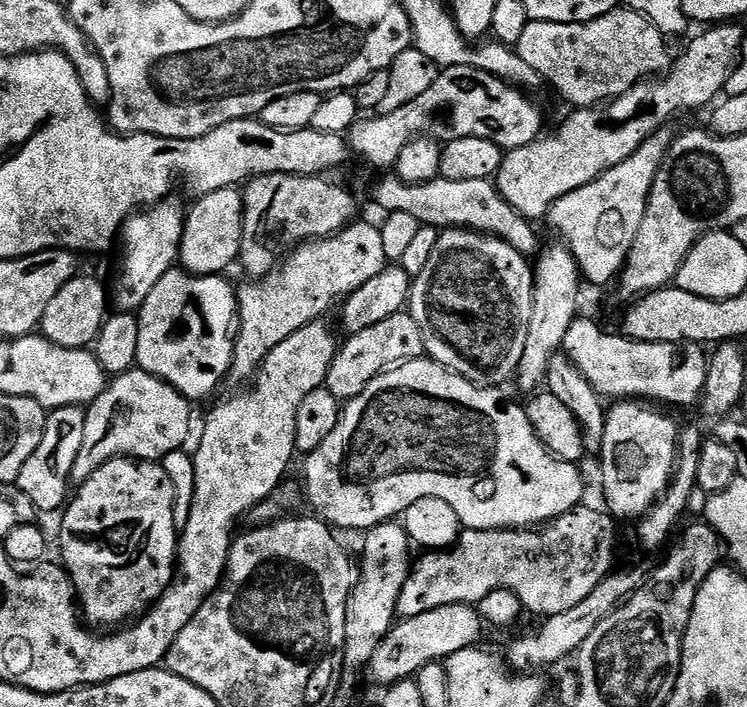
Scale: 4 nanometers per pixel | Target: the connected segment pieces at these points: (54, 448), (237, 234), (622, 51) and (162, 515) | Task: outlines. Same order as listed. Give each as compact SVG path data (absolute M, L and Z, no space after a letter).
M83 407L51 409L47 413L48 421L44 427L42 442L38 442L38 450L34 450L34 454L26 458L26 466L22 466L15 485L23 490L30 502L34 502L37 513L59 513L69 499L74 462L78 459L78 450L82 450L82 434L86 434L84 413Z
M239 187L214 190L199 197L193 208L189 207L184 220L184 234L180 243L183 271L193 276L218 276L240 259L244 237L244 198Z
M621 6L585 24L531 21L526 30L522 30L522 38L518 38L514 47L522 62L538 73L545 85L548 83L566 103L578 109L595 108L607 101L617 100L636 84L667 72L670 67L667 43L669 41L664 33L659 32L647 18L627 6Z
M111 460L106 466L94 470L86 483L75 489L62 512L60 548L64 551L63 567L72 577L83 619L89 625L127 625L143 616L171 586L178 567L178 529L174 510L175 488L162 464L151 460Z

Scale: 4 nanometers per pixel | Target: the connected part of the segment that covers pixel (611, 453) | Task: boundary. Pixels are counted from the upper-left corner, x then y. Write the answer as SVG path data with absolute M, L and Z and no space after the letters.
M616 402L607 409L602 450L598 453L607 511L621 521L644 516L663 496L676 471L678 424L640 402Z

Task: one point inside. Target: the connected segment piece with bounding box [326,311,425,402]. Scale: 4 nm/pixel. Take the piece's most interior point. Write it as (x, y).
(367, 354)

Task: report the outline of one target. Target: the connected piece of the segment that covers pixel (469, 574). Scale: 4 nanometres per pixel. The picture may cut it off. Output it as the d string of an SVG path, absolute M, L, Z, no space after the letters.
M577 507L562 514L541 527L539 530L517 530L499 528L498 530L461 531L455 544L447 550L428 550L424 557L415 561L409 571L406 582L402 586L402 594L396 606L397 617L409 620L428 610L438 610L440 606L451 604L479 605L486 594L494 590L508 588L518 598L521 609L525 613L533 612L539 618L557 616L566 610L574 610L598 582L602 582L613 571L612 563L616 560L616 524L607 511L599 512L596 508Z

